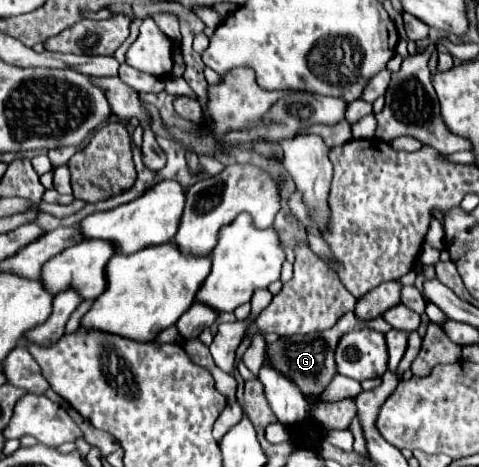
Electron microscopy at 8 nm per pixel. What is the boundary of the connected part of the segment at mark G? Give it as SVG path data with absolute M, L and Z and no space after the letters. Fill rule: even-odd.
M353 311L345 313L331 329L323 333L307 333L307 335L281 335L277 341L265 345L265 365L279 371L283 377L293 381L305 399L317 403L321 401L323 391L331 383L337 373L335 365L335 349L339 339L357 327L357 317Z

